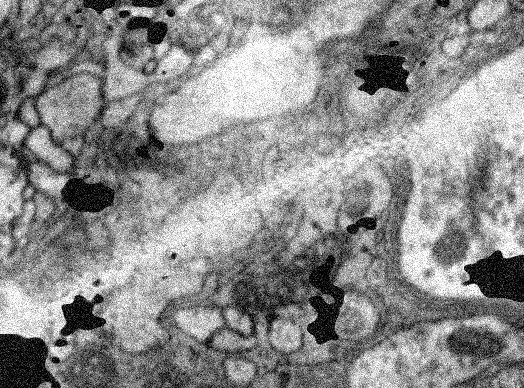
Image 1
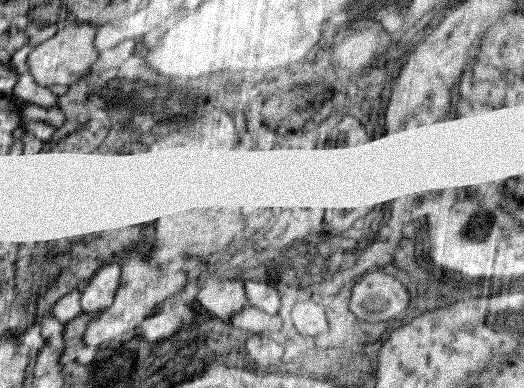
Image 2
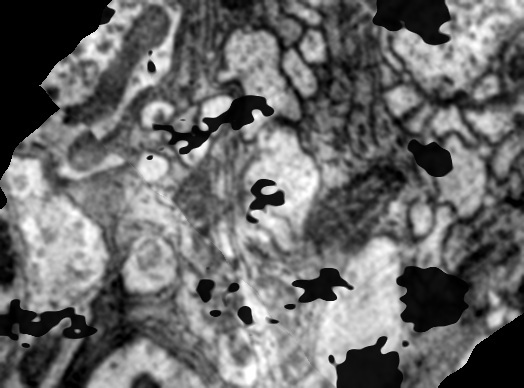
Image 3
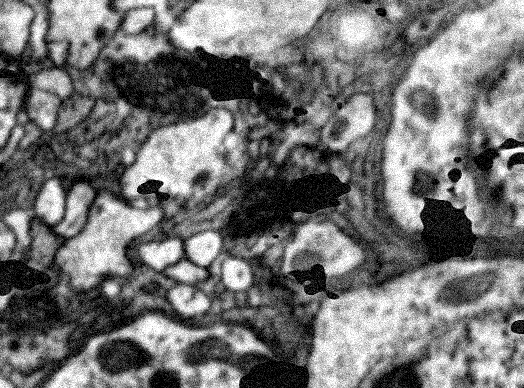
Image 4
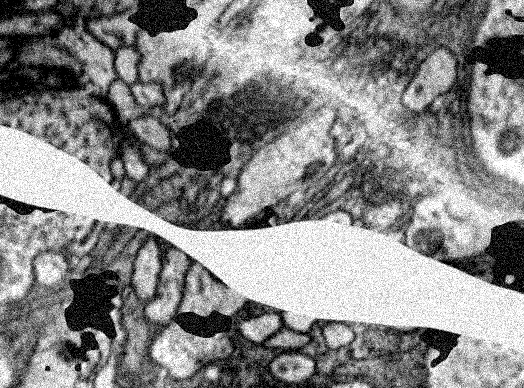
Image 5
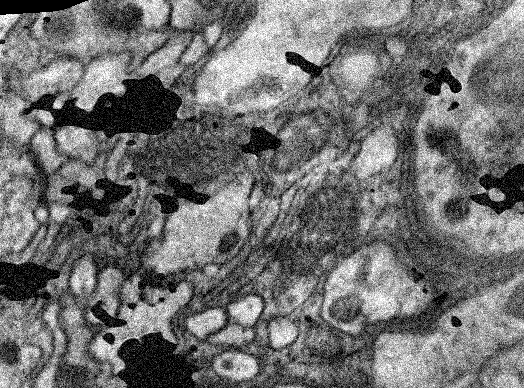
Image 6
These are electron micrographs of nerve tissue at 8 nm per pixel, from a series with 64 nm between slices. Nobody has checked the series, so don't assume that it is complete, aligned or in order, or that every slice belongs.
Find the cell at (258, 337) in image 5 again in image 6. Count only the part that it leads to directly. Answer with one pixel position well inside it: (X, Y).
(211, 320)

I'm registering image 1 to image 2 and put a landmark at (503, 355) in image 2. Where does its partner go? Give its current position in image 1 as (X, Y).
(476, 378)

